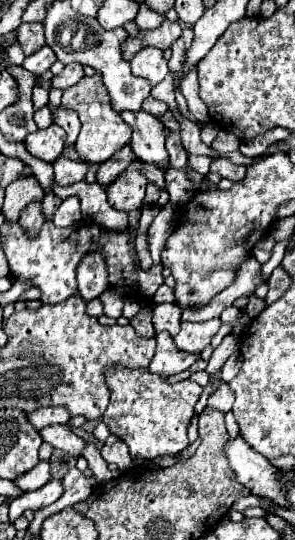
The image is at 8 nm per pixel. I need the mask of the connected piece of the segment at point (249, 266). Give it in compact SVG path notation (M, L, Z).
M249 256L243 264L239 264L239 272L235 272L235 280L233 284L229 284L223 292L219 292L207 306L199 308L199 310L183 310L181 312L181 320L183 322L199 322L199 320L211 320L215 316L219 316L223 312L223 308L231 306L237 298L247 296L255 290L257 284L261 284L261 264Z

